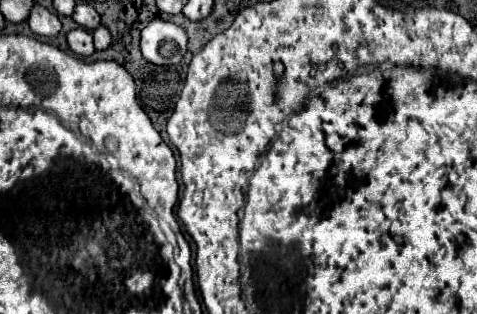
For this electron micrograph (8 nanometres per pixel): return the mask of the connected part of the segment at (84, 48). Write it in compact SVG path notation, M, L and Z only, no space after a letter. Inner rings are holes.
M74 29L66 35L68 39L68 45L70 49L76 53L76 55L82 55L82 57L88 57L92 55L96 49L94 49L94 39L92 35L86 31L86 29Z

